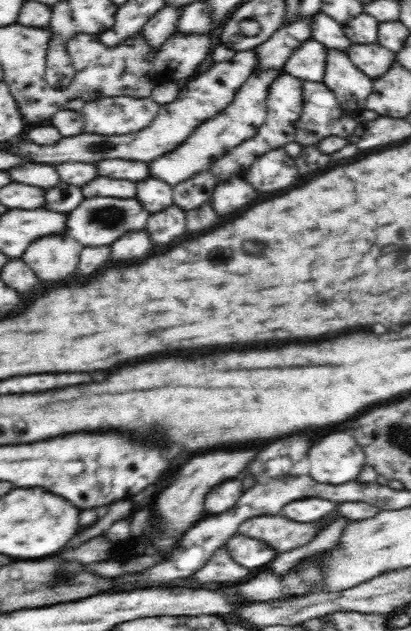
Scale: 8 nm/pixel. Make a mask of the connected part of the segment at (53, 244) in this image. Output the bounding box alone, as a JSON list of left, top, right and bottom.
[24,237,85,281]

